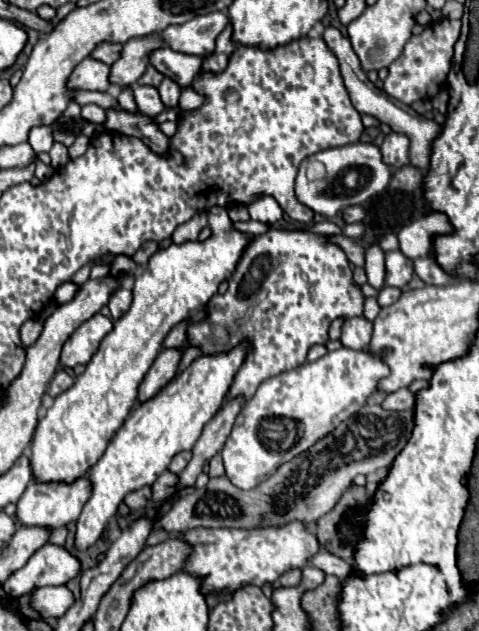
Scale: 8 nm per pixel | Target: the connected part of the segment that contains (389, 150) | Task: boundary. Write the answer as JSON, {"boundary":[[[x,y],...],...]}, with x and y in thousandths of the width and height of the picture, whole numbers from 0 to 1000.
{"boundary":[[[810,212],[802,219],[802,228],[793,231],[793,241],[797,241],[797,254],[802,260],[810,260],[818,269],[835,269],[839,263],[852,263],[856,254],[852,254],[852,219],[839,216],[839,212]]]}

